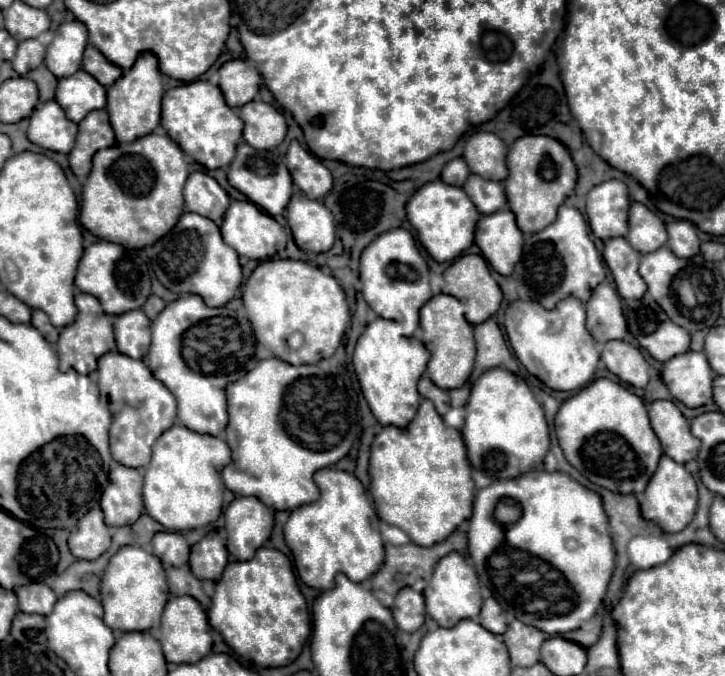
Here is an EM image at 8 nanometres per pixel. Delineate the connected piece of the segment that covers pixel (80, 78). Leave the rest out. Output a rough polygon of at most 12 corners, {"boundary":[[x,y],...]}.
{"boundary":[[79,69],[59,79],[55,101],[71,121],[105,107],[105,87]]}

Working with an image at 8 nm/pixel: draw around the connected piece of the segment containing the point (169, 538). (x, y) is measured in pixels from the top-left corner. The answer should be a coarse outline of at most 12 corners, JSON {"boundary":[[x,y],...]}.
{"boundary":[[161,531],[153,553],[165,567],[189,561],[189,543],[181,533]]}

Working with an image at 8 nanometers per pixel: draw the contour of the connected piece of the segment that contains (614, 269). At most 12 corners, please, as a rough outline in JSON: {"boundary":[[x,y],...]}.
{"boundary":[[625,237],[605,243],[609,265],[623,299],[647,291],[639,275],[639,253]]}

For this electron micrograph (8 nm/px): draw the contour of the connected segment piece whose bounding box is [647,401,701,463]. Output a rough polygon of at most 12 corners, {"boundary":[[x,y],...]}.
{"boundary":[[653,401],[651,427],[677,463],[697,457],[701,441],[673,401]]}

